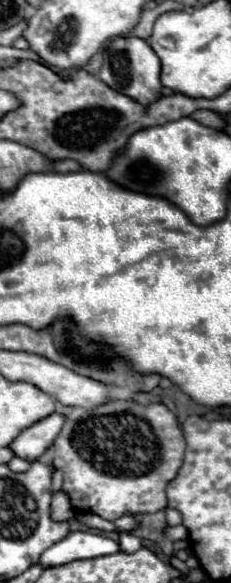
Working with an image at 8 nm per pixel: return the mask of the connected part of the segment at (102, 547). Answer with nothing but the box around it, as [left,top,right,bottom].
[41,532,119,566]

